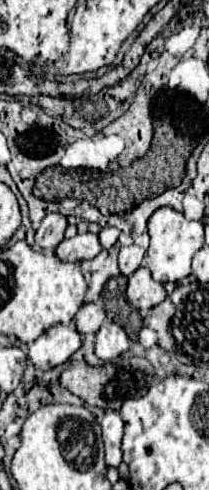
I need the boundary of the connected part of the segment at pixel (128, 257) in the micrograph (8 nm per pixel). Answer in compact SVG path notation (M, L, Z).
M126 246L126 248L120 248L120 254L118 254L118 266L120 266L120 272L124 276L130 276L132 272L136 272L140 268L140 262L144 258L146 250L142 246Z

